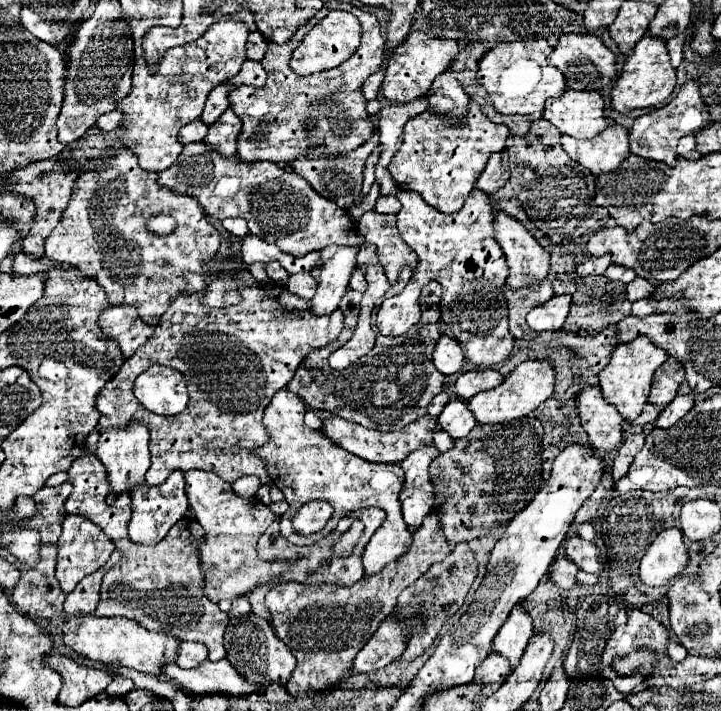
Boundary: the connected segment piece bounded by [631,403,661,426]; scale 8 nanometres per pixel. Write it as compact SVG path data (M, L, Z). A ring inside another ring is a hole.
M645 403L645 409L643 409L643 413L635 419L635 421L631 422L632 426L635 425L645 425L645 423L655 423L657 421L657 417L659 417L659 409L655 409L655 405L651 405L651 403Z

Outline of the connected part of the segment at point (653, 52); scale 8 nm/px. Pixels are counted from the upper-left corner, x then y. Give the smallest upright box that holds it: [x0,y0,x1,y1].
[611,33,675,113]

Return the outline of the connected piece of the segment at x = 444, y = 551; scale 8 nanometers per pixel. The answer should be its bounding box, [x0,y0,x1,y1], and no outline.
[265,513,449,695]

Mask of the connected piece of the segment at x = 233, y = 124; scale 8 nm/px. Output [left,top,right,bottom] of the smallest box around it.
[203,109,241,157]

